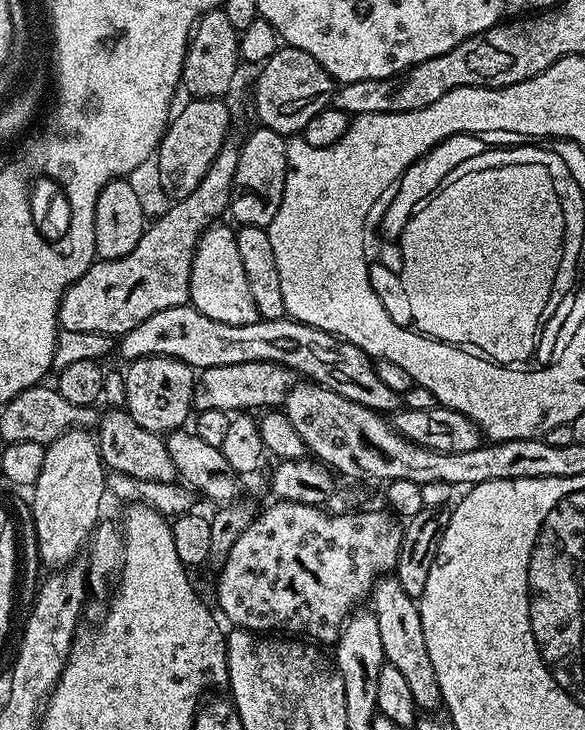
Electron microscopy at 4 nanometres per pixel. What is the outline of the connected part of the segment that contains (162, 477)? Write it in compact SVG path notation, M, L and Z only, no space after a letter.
M123 407L112 408L105 416L103 413L99 417L94 435L108 472L121 472L135 480L153 480L163 484L173 483L177 479L176 467L174 462L170 462L165 437L161 433L138 426L138 422L134 422L134 418Z

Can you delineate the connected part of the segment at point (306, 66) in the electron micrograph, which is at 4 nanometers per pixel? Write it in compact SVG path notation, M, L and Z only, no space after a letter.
M281 46L265 60L256 76L256 89L252 92L252 104L263 127L274 130L279 136L291 138L303 133L304 127L323 108L333 103L337 81L306 50Z

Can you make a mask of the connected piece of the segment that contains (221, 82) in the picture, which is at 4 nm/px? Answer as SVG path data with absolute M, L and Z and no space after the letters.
M223 10L208 12L200 17L193 28L184 55L184 65L180 75L180 88L188 91L193 100L219 100L227 97L232 83L236 80L236 67L241 67L240 37L234 26L226 19Z

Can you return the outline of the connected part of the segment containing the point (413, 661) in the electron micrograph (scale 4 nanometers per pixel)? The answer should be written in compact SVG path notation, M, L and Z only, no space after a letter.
M385 574L372 588L370 608L376 613L385 661L405 676L414 694L417 709L439 709L444 699L438 678L434 675L434 665L430 662L430 650L426 650L426 634L422 630L419 603L410 594L406 594L406 590L402 590L402 582L398 582L395 574Z

